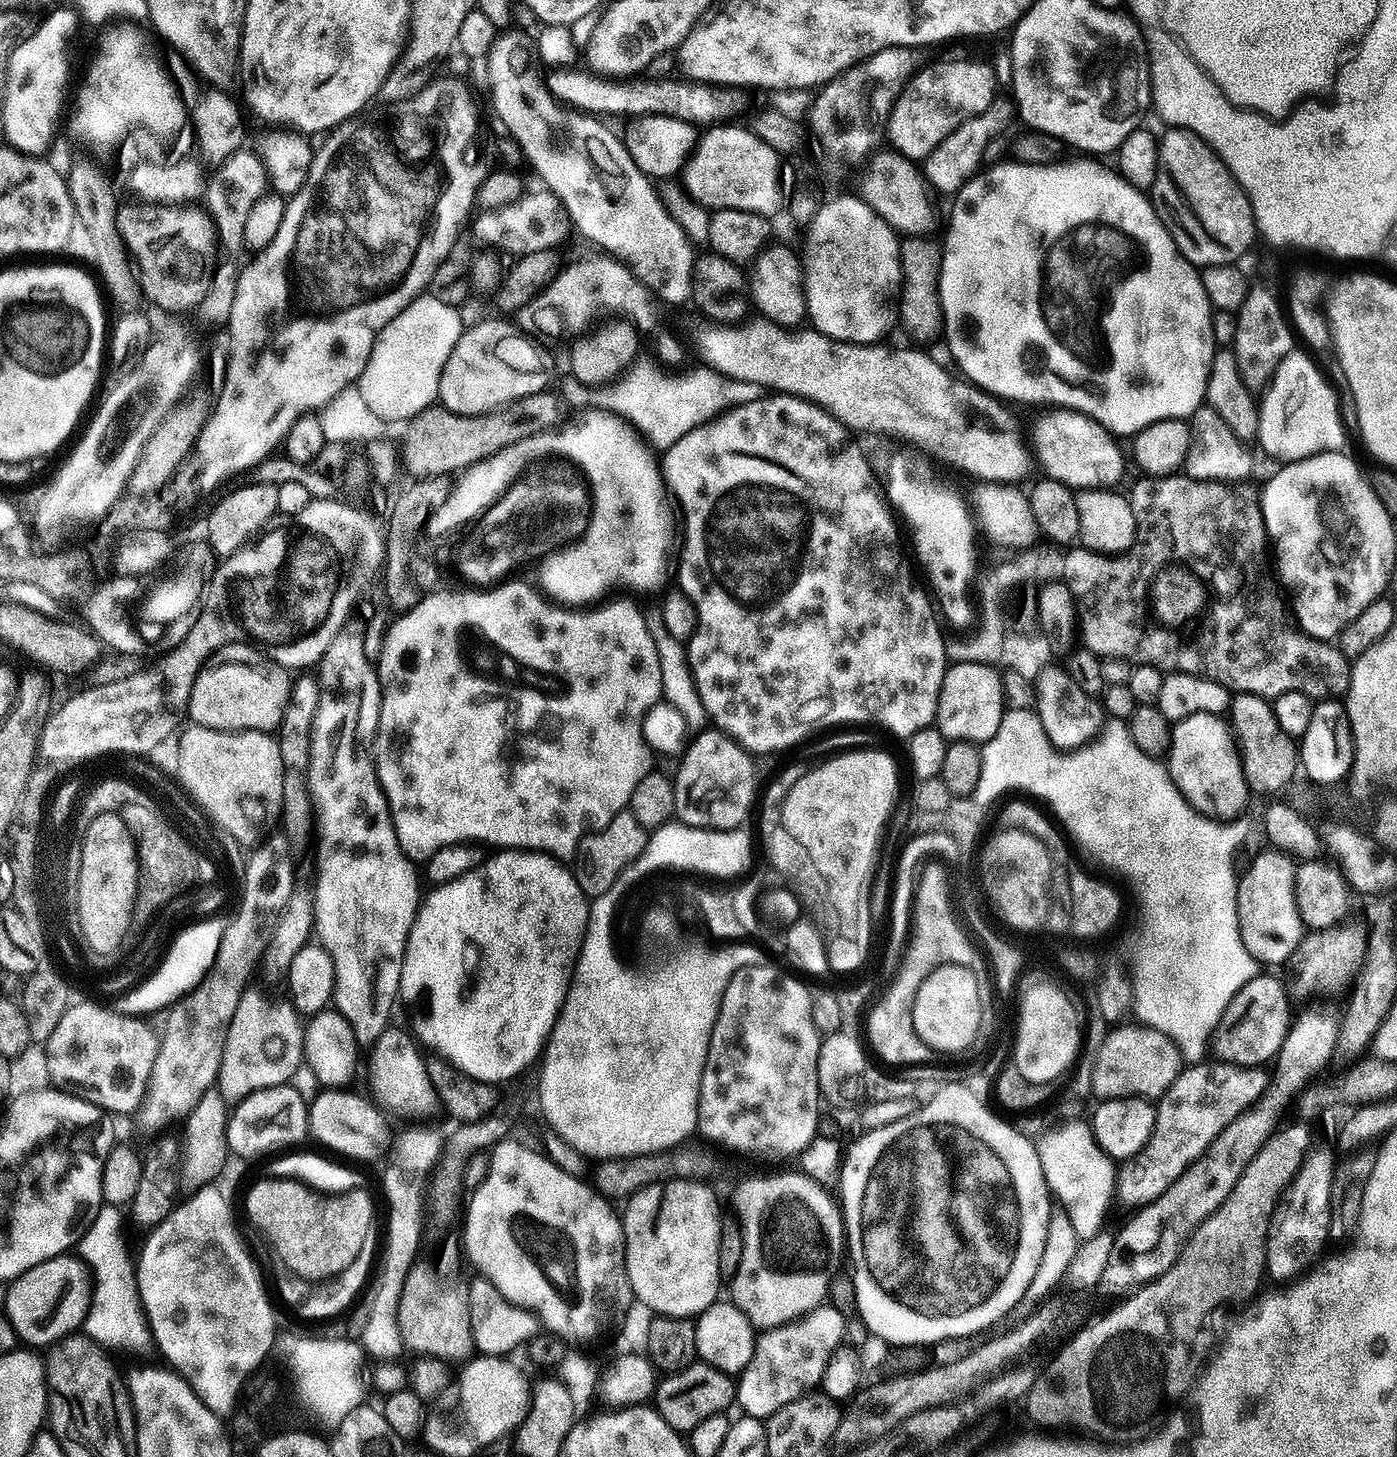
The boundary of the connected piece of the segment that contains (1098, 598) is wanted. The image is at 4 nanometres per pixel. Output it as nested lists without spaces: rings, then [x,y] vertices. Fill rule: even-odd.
[[[1183,474],[1158,476],[1155,478],[1140,478],[1133,486],[1132,492],[1127,493],[1128,502],[1132,505],[1132,514],[1136,523],[1135,539],[1127,549],[1119,554],[1105,554],[1103,552],[1090,552],[1083,546],[1072,546],[1067,549],[1064,556],[1063,583],[1067,584],[1072,600],[1076,603],[1076,618],[1078,631],[1084,639],[1083,647],[1095,654],[1097,658],[1109,660],[1127,660],[1129,664],[1149,664],[1167,674],[1170,672],[1185,672],[1201,676],[1207,680],[1218,682],[1229,693],[1246,693],[1250,695],[1271,698],[1287,692],[1301,692],[1306,694],[1312,702],[1319,702],[1329,698],[1340,698],[1348,691],[1348,678],[1350,675],[1350,660],[1326,640],[1315,640],[1301,632],[1299,627],[1290,619],[1286,611],[1286,604],[1280,601],[1276,592],[1268,589],[1264,581],[1264,572],[1256,561],[1256,552],[1266,548],[1266,533],[1264,530],[1264,517],[1260,515],[1259,507],[1255,503],[1248,504],[1244,496],[1235,492],[1231,483],[1222,480],[1195,480]]]

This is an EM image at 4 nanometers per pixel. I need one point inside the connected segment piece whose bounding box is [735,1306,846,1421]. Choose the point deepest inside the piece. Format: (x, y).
(789, 1360)

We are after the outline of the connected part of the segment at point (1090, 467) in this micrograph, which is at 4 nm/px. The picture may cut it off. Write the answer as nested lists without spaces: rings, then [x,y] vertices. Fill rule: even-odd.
[[[1053,407],[1051,410],[1045,411],[1048,412],[1045,416],[1040,416],[1036,420],[1036,425],[1032,428],[1032,448],[1031,451],[1034,453],[1034,460],[1040,463],[1040,468],[1045,477],[1049,480],[1057,480],[1058,482],[1062,482],[1063,484],[1067,484],[1069,488],[1073,490],[1079,490],[1081,488],[1108,488],[1109,486],[1116,486],[1116,483],[1119,482],[1120,479],[1124,476],[1124,460],[1126,464],[1126,456],[1120,453],[1120,448],[1117,441],[1114,439],[1112,433],[1107,432],[1107,430],[1097,424],[1095,420],[1091,420],[1088,416],[1083,416],[1081,412],[1073,412],[1071,408],[1057,408]]]

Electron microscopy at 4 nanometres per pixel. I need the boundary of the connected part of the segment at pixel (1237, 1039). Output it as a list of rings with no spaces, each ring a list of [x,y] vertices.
[[[1257,974],[1231,999],[1227,1010],[1220,1016],[1216,1029],[1210,1037],[1210,1052],[1217,1061],[1225,1064],[1233,1064],[1236,1067],[1257,1067],[1268,1063],[1279,1052],[1282,1042],[1288,1032],[1288,1026],[1292,1020],[1292,1013],[1288,1010],[1288,995],[1285,983],[1283,984],[1274,976]]]

